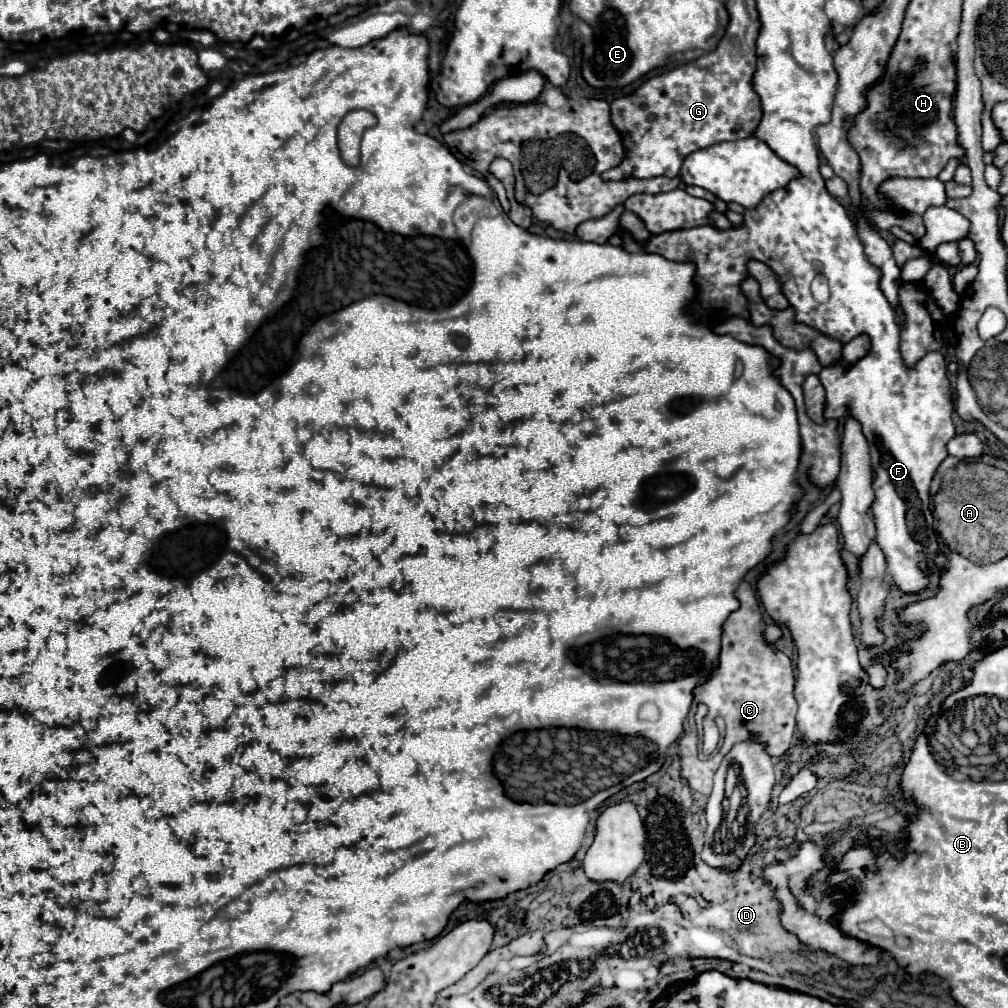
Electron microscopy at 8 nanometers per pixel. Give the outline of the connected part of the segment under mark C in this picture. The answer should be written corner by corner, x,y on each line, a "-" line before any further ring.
741,582
741,586
737,588
737,598
741,602
741,608
727,618
723,630
723,648
719,658
721,666
711,674
709,682
697,688
695,704
709,704
709,710
713,714
721,714
725,718
727,752
733,744
751,740
759,742
769,756
783,758
795,740
797,700
793,698
793,662
789,656
765,642
761,626
763,616
755,588
747,582

